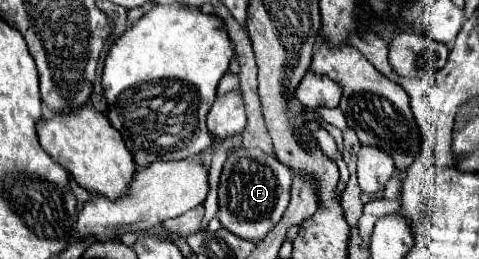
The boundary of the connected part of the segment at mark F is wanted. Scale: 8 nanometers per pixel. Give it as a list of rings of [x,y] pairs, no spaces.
[[[239,148],[229,154],[225,160],[221,178],[219,178],[219,212],[223,228],[245,238],[257,240],[265,238],[269,230],[281,220],[283,212],[289,206],[293,172],[281,164],[273,154],[265,154],[259,148]]]

